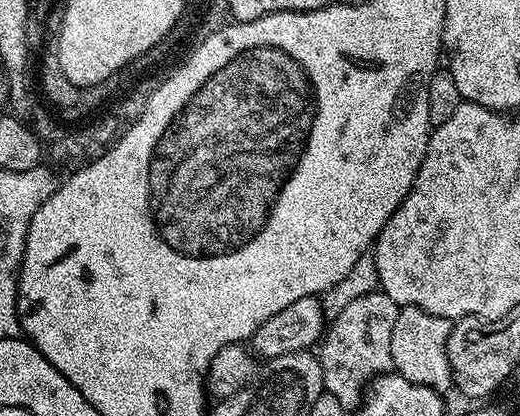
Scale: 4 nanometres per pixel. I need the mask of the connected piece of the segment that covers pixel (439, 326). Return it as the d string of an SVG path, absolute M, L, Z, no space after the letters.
M414 305L400 306L391 334L393 369L403 375L403 379L411 379L411 383L419 383L438 391L452 390L453 372L447 359L447 339L452 330L453 321L450 318L431 315Z

